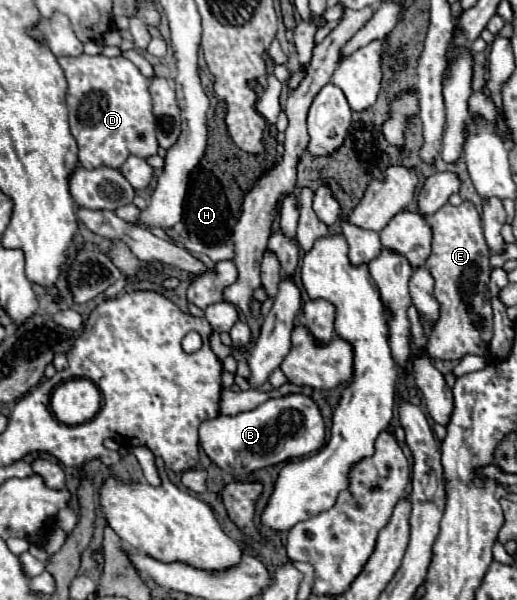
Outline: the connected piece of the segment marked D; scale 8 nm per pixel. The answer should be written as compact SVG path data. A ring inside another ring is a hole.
M78 55L78 57L60 57L58 59L66 81L68 81L68 93L66 93L66 105L70 111L70 131L78 143L78 161L86 169L94 167L114 167L120 169L120 165L126 161L128 155L138 155L142 159L158 153L158 141L154 133L154 117L152 117L152 99L148 93L150 81L138 71L138 67L128 61L126 57L104 57L104 55Z

